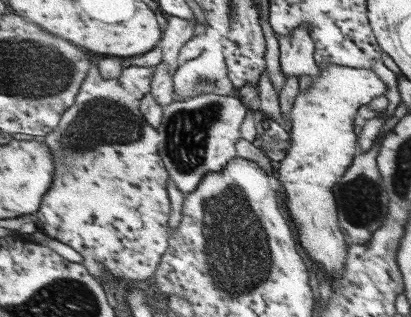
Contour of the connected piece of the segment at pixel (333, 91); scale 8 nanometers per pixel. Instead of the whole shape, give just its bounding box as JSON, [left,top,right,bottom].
[277,64,389,288]

